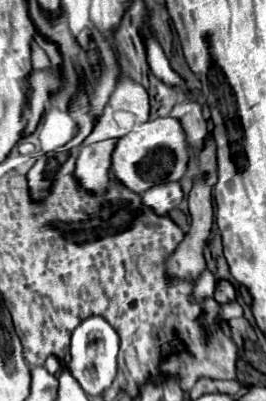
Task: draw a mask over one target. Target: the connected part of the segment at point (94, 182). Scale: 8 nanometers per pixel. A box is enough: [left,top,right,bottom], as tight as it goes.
[75,139,117,193]

